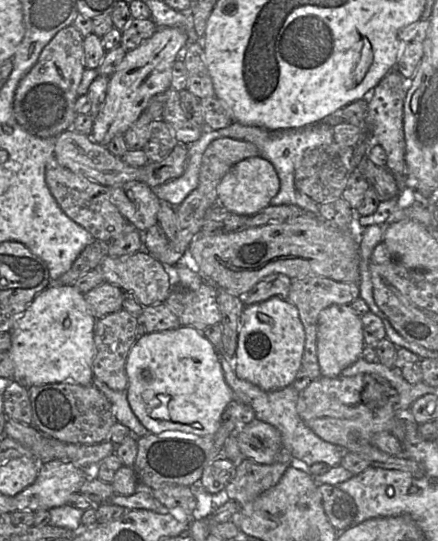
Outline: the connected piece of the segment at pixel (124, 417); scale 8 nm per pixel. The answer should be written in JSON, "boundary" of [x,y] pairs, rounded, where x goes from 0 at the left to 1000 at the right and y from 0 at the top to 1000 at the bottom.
{"boundary":[[[217,695],[212,697],[212,712],[251,741],[265,776],[292,789],[311,810],[345,802],[299,756],[288,721],[256,721]]]}

